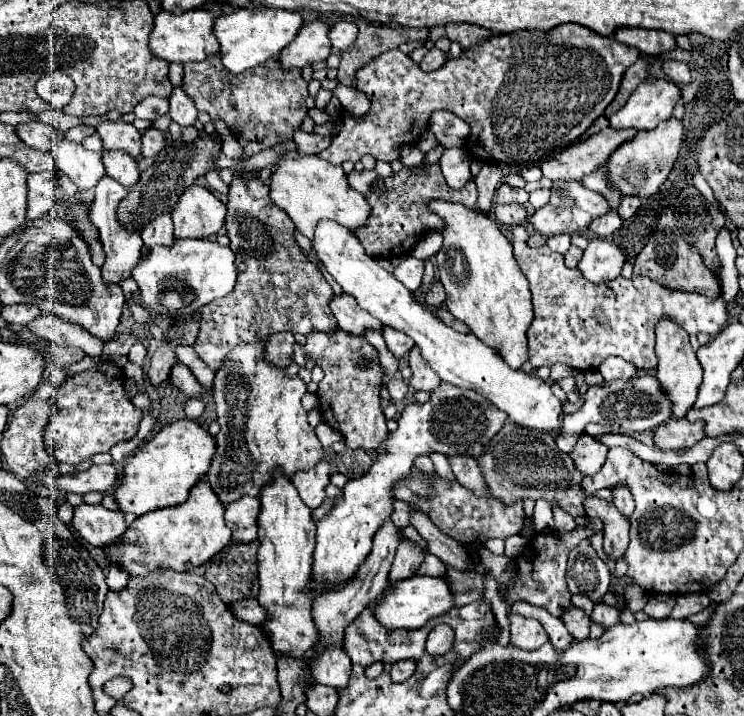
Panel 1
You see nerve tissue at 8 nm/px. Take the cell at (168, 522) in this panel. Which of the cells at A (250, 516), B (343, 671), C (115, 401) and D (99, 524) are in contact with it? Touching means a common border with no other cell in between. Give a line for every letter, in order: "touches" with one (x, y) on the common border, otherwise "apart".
A: touches (226, 524)
B: apart
C: apart
D: touches (121, 538)

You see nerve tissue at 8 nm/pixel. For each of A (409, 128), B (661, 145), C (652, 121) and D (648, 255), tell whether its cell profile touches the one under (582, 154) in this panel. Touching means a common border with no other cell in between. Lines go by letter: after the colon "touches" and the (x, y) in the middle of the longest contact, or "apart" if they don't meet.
A: touches (558, 151)
B: touches (620, 144)
C: touches (622, 129)
D: apart

